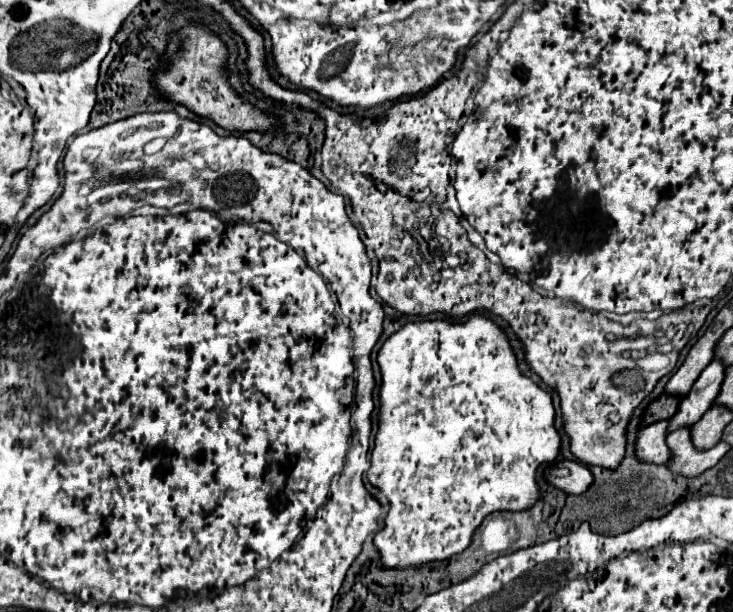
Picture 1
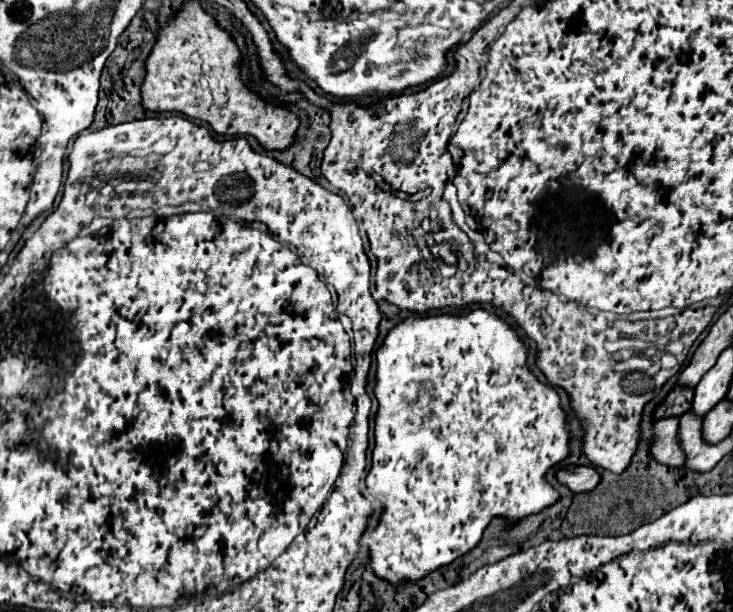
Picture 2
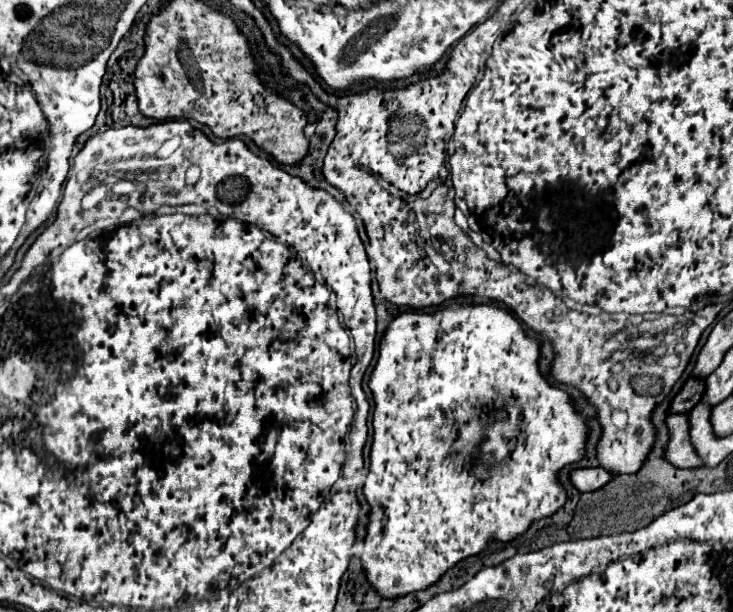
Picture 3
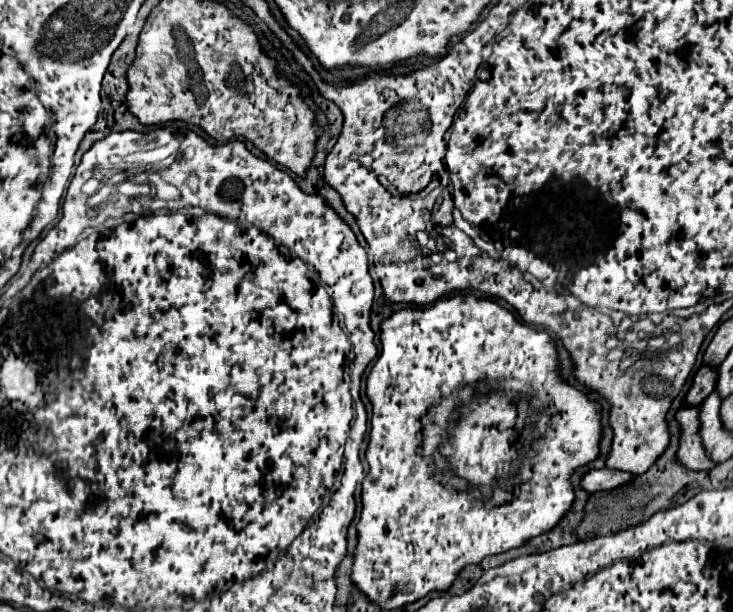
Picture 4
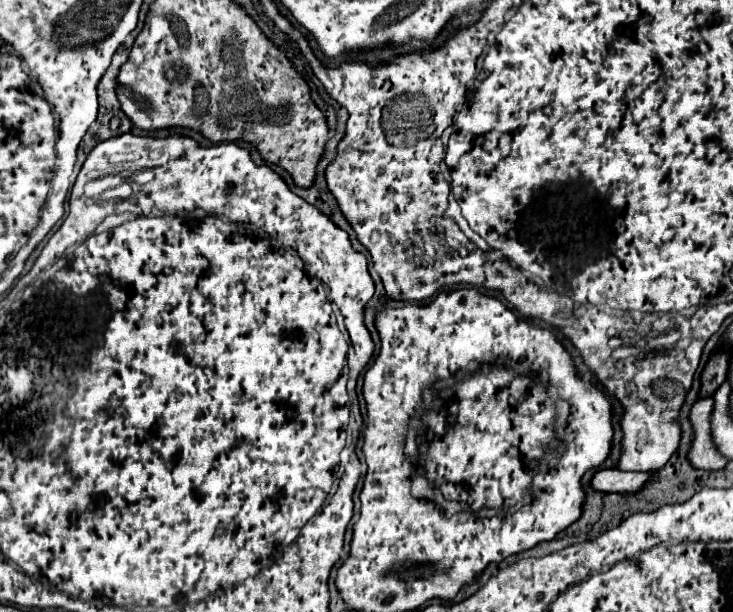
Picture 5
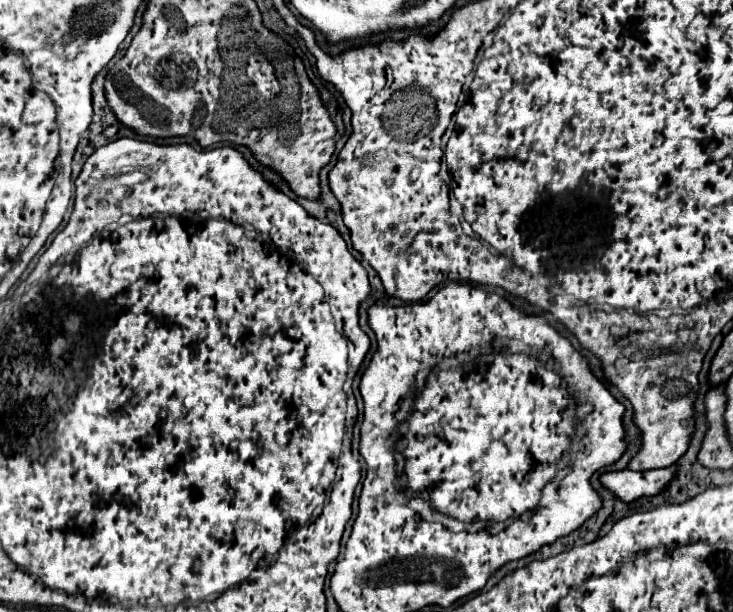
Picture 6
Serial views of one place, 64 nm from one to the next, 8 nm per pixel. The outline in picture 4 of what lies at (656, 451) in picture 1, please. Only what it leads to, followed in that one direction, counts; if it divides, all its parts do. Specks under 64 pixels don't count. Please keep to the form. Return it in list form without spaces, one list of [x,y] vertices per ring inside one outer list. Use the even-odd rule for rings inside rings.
[[[682,408],[676,422],[680,426],[676,460],[690,470],[710,470],[714,464],[708,460],[698,436],[698,408]]]

